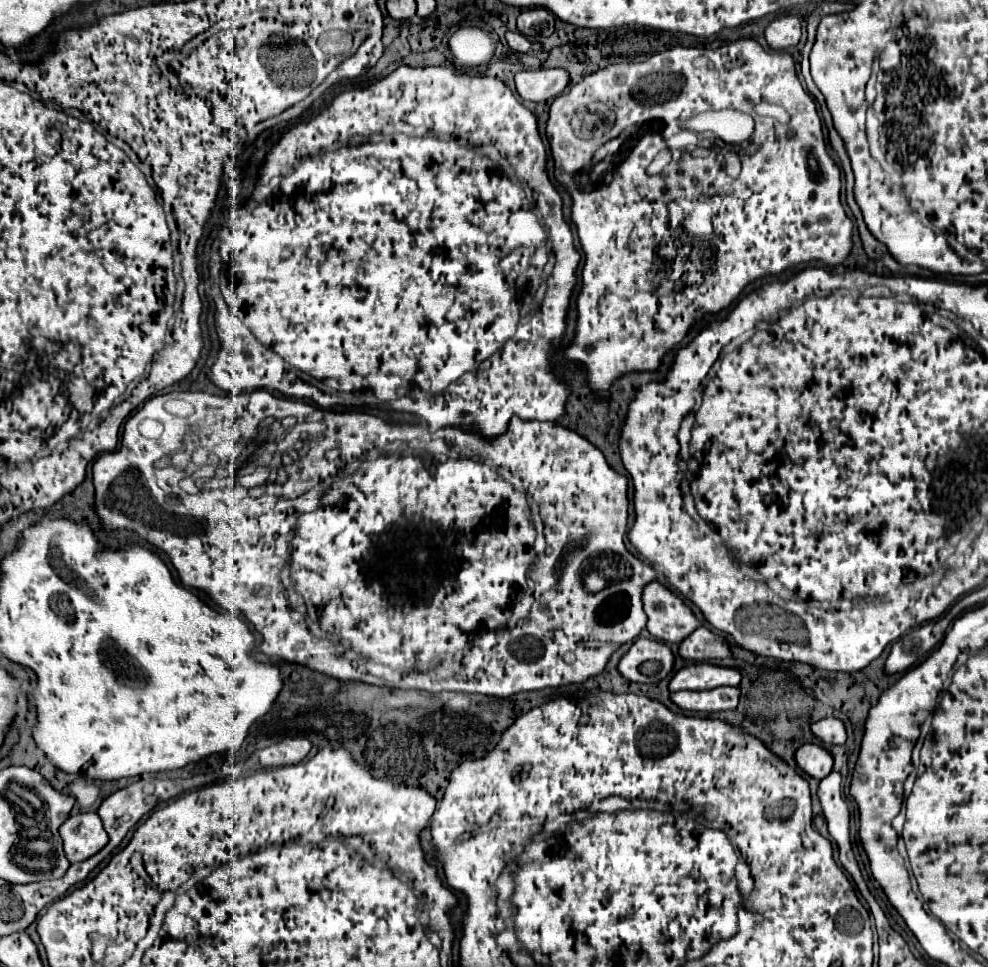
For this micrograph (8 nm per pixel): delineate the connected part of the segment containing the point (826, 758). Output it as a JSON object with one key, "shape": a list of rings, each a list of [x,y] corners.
{"shape":[[[803,744],[795,752],[795,760],[801,770],[805,770],[807,774],[811,774],[817,780],[821,780],[823,776],[827,776],[833,770],[833,756],[821,744]]]}

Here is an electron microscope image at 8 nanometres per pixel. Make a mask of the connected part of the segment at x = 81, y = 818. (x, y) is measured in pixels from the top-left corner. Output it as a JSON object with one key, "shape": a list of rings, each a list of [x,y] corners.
{"shape":[[[85,812],[71,816],[61,826],[63,848],[71,864],[83,862],[97,854],[107,844],[107,832],[101,824],[101,818],[95,812]]]}

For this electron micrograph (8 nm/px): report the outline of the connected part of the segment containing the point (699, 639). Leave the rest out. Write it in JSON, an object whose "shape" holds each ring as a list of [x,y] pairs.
{"shape":[[[697,628],[691,636],[687,636],[681,646],[679,646],[679,654],[687,660],[713,660],[713,658],[727,658],[733,656],[729,644],[725,642],[723,636],[713,634],[707,628]]]}

